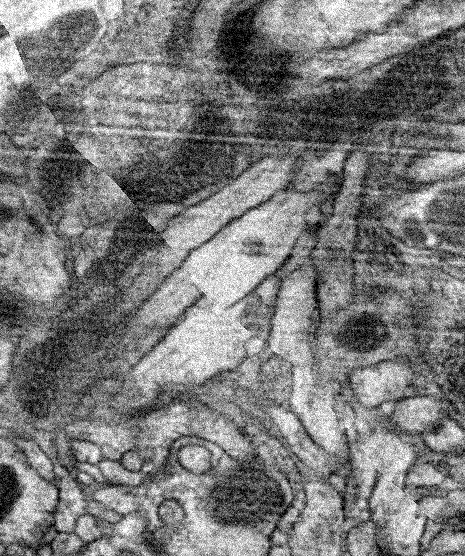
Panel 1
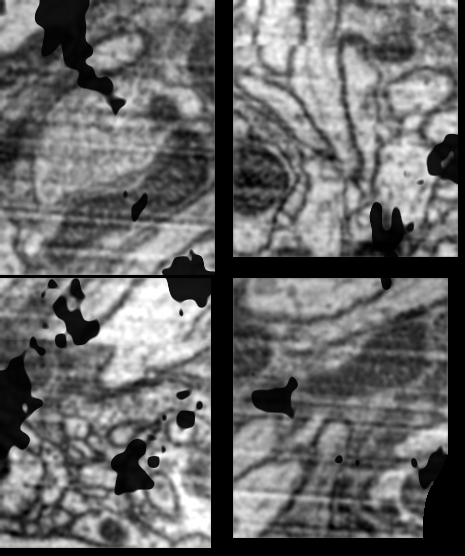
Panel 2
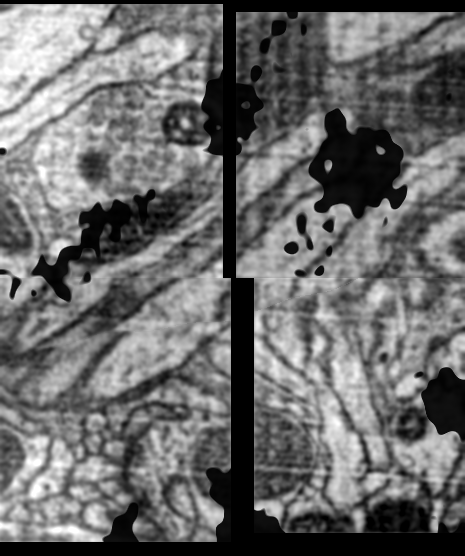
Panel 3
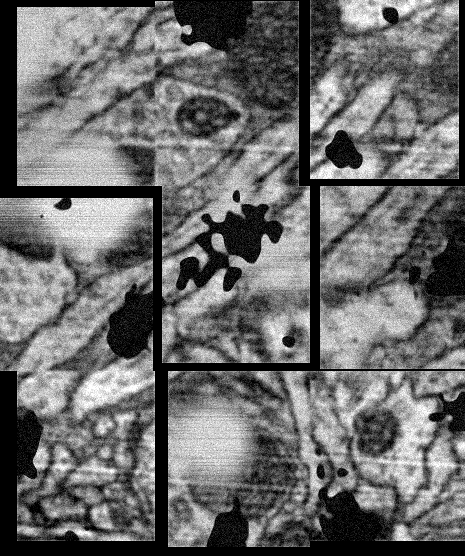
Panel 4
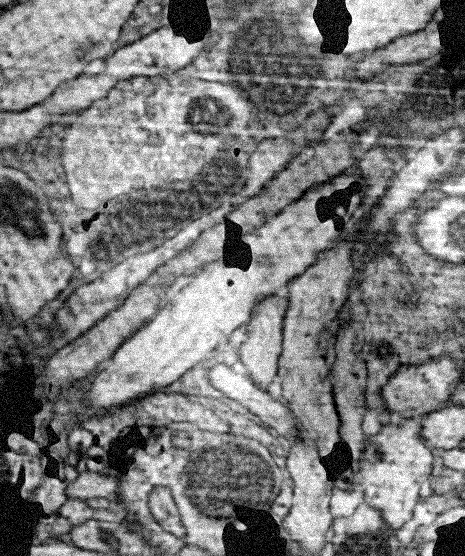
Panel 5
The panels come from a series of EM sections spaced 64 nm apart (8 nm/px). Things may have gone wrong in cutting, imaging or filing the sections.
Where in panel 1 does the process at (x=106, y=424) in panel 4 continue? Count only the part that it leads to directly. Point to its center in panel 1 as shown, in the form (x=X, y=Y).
(x=85, y=452)

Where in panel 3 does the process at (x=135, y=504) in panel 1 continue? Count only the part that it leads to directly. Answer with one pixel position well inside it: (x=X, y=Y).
(x=96, y=468)

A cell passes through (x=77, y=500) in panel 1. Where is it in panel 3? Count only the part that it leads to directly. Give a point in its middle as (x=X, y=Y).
(x=54, y=480)

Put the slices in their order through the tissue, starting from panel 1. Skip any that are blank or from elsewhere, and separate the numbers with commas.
1, 2, 5, 3, 4

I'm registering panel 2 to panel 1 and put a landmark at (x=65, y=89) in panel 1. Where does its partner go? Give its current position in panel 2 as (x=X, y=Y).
(x=38, y=102)

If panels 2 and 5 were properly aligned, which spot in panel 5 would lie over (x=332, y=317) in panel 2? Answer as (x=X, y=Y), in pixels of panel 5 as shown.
(x=371, y=56)

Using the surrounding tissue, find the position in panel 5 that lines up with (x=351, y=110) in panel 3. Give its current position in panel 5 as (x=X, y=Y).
(x=361, y=95)

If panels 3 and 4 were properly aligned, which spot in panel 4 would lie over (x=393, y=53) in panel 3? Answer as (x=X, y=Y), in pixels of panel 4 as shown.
(x=396, y=31)

